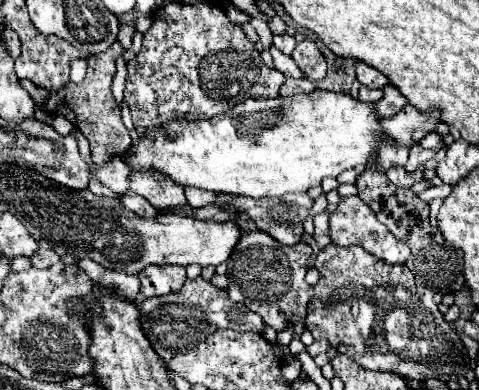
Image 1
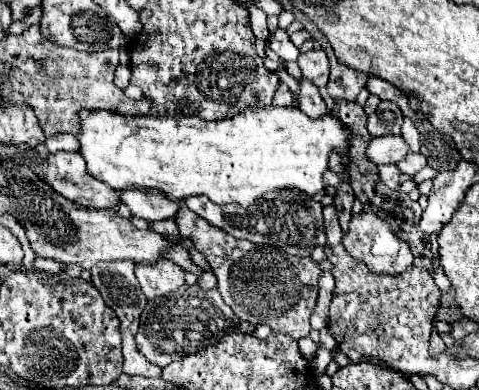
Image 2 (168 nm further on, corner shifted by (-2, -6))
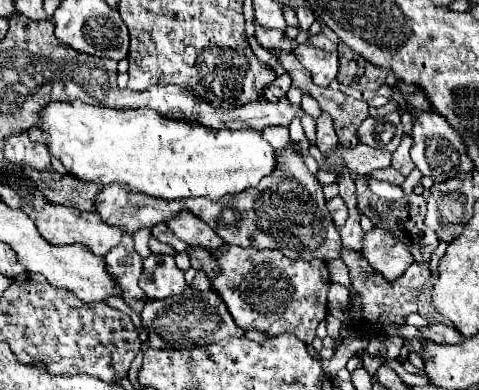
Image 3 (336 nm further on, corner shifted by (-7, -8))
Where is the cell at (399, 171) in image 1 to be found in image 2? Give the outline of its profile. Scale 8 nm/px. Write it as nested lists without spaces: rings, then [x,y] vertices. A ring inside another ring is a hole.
[[[390,164],[390,166],[380,166],[380,176],[382,176],[382,182],[392,188],[392,190],[398,190],[400,184],[404,182],[404,174],[398,170],[396,164]]]

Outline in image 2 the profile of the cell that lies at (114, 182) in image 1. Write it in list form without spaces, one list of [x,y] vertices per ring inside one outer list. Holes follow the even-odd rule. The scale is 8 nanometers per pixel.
[[[136,186],[120,190],[120,200],[130,208],[132,216],[138,216],[144,220],[174,218],[178,210],[178,202],[168,200],[158,190],[142,190]]]

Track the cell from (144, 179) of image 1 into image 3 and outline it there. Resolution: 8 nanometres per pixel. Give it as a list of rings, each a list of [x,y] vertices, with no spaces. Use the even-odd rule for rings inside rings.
[[[227,246],[215,258],[221,264],[221,274],[211,282],[227,304],[233,320],[245,330],[263,330],[271,336],[291,332],[305,344],[315,338],[315,328],[327,316],[329,270],[321,260],[291,260],[275,250]]]

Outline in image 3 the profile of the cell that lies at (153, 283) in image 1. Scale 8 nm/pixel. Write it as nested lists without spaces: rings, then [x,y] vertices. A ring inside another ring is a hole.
[[[151,254],[143,260],[143,272],[139,288],[149,300],[169,298],[185,290],[183,272],[175,266],[175,258],[169,254]]]

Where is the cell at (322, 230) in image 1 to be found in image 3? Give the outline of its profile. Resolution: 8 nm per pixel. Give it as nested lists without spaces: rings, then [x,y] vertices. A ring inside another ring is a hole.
[[[335,196],[335,198],[327,200],[327,208],[329,208],[329,212],[331,212],[333,220],[335,220],[335,226],[341,228],[345,224],[345,220],[347,220],[347,206],[345,206],[343,198]]]

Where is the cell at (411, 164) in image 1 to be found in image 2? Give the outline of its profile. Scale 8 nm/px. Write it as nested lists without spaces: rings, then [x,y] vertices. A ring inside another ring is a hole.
[[[410,152],[402,162],[398,162],[398,168],[400,168],[404,174],[408,174],[408,176],[414,176],[414,174],[420,172],[424,166],[426,166],[426,158],[424,158],[422,154],[414,154],[414,152]]]

